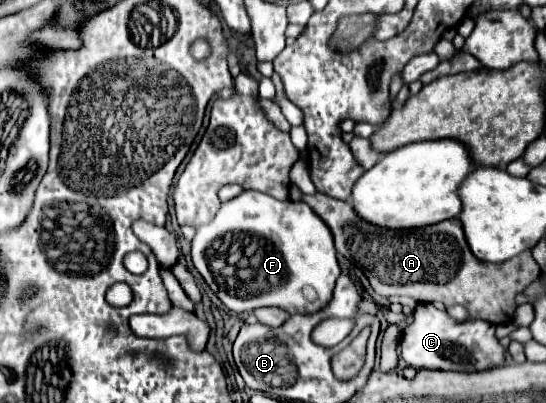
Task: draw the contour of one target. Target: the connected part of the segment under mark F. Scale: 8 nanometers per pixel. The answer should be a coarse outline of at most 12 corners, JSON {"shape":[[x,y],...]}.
{"shape":[[243,191],[191,257],[235,313],[317,313],[341,275],[309,205]]}

